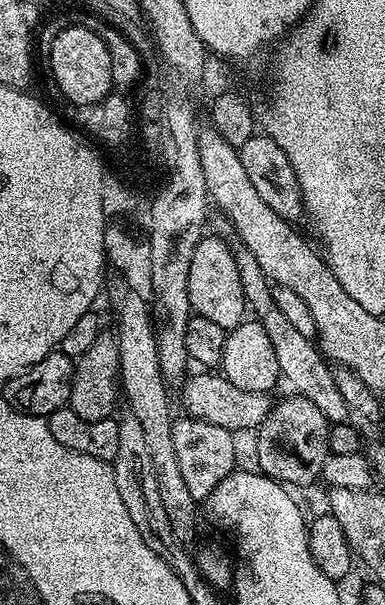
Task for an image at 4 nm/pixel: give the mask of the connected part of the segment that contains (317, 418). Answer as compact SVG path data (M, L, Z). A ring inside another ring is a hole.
M287 395L277 400L262 424L256 437L255 468L266 477L273 477L285 487L308 485L324 471L324 461L330 452L328 431L330 422L310 399L299 395Z

